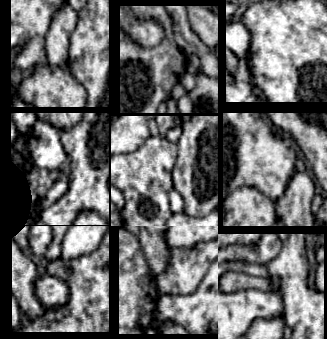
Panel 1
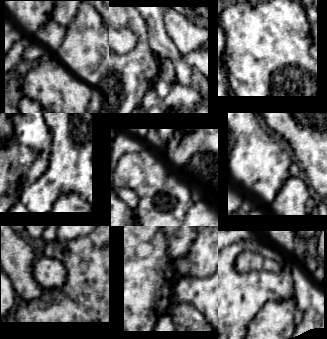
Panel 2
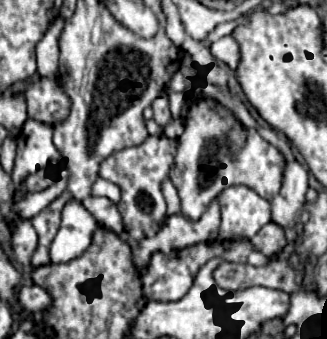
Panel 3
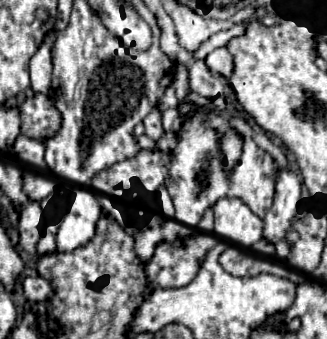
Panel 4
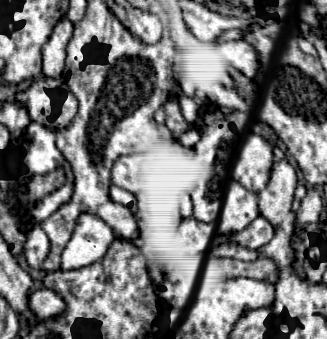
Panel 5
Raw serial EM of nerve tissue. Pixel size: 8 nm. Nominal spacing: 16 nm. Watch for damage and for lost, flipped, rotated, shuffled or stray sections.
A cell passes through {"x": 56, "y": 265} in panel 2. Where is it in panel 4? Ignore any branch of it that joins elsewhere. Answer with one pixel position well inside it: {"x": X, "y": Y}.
{"x": 36, "y": 290}

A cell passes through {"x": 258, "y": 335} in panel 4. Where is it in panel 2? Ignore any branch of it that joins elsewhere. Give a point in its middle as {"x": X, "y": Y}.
{"x": 270, "y": 333}

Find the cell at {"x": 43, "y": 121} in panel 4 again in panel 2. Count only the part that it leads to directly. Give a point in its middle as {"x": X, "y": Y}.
{"x": 58, "y": 86}

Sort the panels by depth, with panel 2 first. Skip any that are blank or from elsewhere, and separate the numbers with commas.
2, 1, 5, 3, 4

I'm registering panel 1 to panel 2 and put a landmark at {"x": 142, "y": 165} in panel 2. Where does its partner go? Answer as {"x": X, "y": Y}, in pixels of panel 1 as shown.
{"x": 128, "y": 168}

